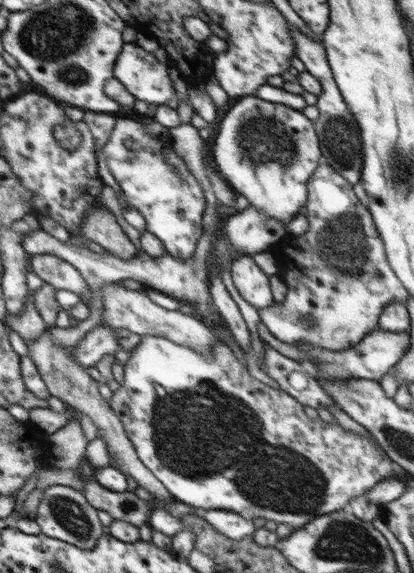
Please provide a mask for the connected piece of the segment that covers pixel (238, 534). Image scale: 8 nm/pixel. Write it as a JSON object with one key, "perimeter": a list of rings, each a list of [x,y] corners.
{"perimeter":[[[207,510],[203,518],[207,518],[212,528],[230,540],[241,540],[256,531],[253,522],[227,510]]]}

